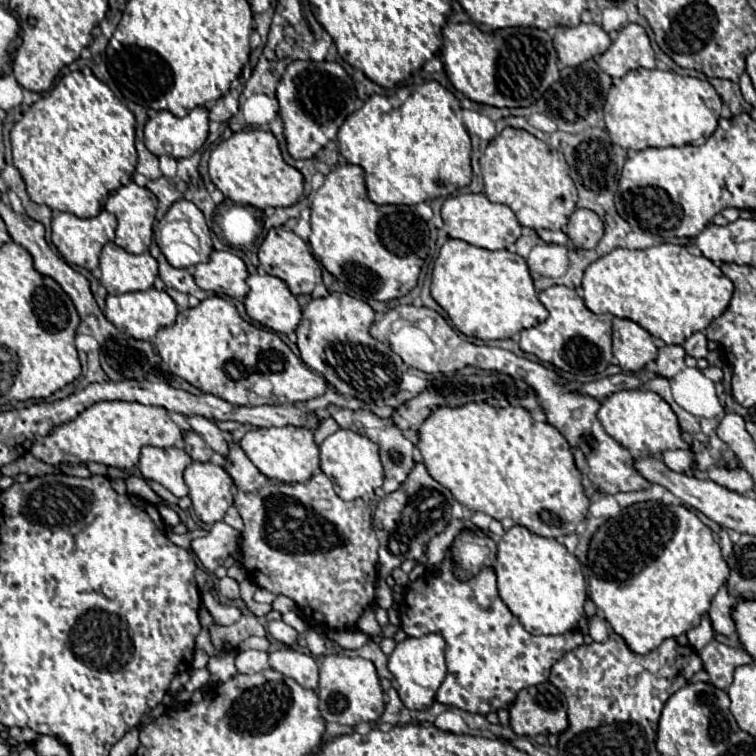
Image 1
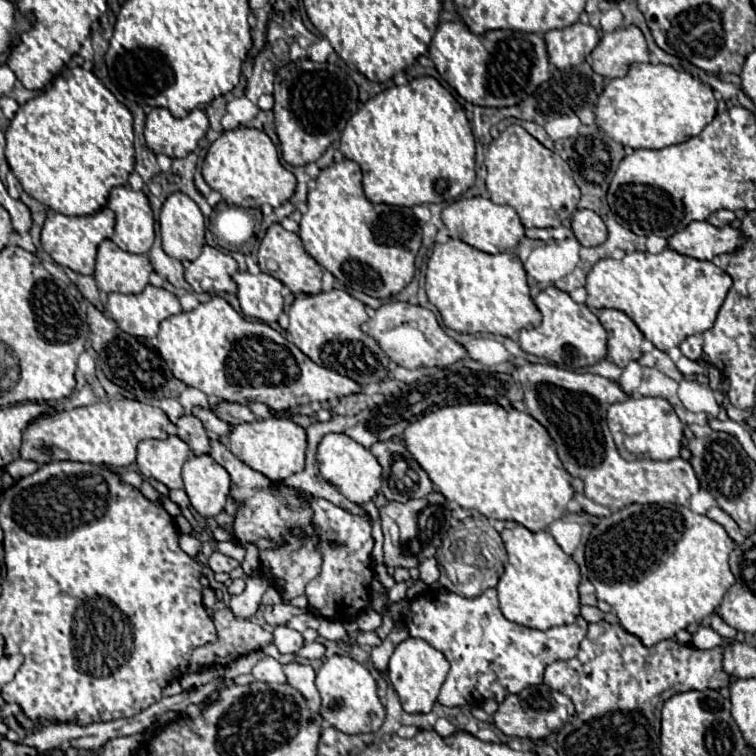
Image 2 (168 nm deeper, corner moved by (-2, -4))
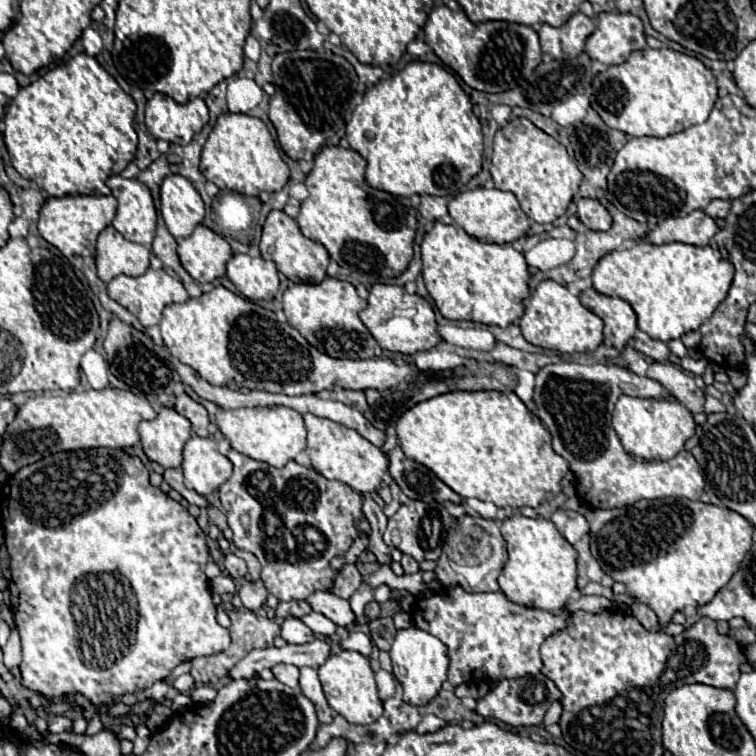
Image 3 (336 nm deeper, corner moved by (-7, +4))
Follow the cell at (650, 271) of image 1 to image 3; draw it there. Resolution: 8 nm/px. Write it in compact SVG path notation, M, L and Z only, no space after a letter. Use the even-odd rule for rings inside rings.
M640 241L626 251L604 255L594 267L594 289L608 297L620 297L630 303L638 315L638 327L658 341L680 339L688 331L696 331L712 317L712 311L724 301L732 285L734 267L718 249L694 247L686 243L654 245Z

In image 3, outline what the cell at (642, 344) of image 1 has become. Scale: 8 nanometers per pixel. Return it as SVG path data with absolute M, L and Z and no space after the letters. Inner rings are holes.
M594 289L580 293L580 301L586 309L604 321L604 339L610 341L618 351L624 351L624 347L634 339L638 331L634 309L624 299L608 297Z

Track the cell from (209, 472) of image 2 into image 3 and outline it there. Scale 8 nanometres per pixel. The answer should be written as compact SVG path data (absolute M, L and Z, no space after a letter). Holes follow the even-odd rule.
M192 435L184 445L182 471L186 487L208 497L232 477L232 463L218 451L214 439Z

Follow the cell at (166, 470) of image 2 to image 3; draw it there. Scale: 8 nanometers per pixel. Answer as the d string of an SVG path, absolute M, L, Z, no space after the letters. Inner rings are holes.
M160 409L156 419L138 425L138 433L148 461L154 461L164 469L180 469L184 443L192 435L186 417L174 409Z

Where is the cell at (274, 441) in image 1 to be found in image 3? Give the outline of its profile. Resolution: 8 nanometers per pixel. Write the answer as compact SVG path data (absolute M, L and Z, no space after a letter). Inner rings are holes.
M252 407L252 409L230 409L230 411L218 409L216 423L236 451L278 469L282 469L306 447L306 427L302 415L288 407Z

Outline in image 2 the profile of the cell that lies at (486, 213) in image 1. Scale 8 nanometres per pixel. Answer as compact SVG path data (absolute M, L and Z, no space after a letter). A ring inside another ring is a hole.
M463 197L453 201L441 211L441 219L453 239L461 239L467 245L485 253L503 253L513 249L525 235L525 227L517 211L509 205L497 205L485 197Z

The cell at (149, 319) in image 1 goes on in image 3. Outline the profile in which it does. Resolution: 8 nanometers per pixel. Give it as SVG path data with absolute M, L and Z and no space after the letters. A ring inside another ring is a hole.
M148 269L144 275L140 277L128 277L128 275L118 275L116 279L112 279L108 283L108 295L120 303L122 307L126 307L144 327L152 327L158 325L162 319L162 309L170 303L184 303L188 299L188 293L182 285L180 279L170 277L164 269Z

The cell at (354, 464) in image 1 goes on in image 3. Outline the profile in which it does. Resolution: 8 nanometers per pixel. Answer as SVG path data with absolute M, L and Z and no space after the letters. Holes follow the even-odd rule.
M308 413L308 415L304 415L304 423L308 427L306 453L310 455L312 467L318 473L322 473L326 479L346 483L348 487L352 487L354 491L358 491L362 495L368 495L368 493L380 489L382 479L388 471L388 459L382 453L382 449L372 445L368 439L364 439L354 429L338 425L330 419L322 419L322 417Z

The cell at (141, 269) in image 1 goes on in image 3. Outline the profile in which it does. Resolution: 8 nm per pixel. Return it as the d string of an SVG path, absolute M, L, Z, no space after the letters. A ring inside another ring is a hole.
M108 225L96 243L98 277L110 283L118 275L140 277L150 267L150 249L124 239L112 225Z

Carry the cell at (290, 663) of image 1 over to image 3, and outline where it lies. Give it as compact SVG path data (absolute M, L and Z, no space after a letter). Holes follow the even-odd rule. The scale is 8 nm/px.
M300 667L300 687L302 687L302 693L314 703L320 723L330 723L332 709L328 707L328 701L324 697L324 691L318 679L318 671L312 667Z

